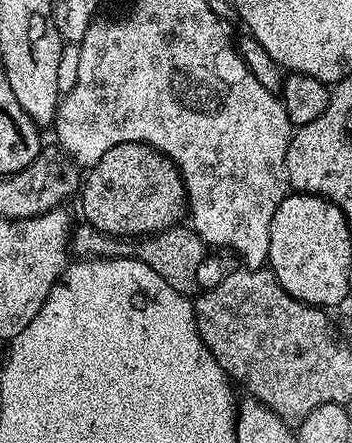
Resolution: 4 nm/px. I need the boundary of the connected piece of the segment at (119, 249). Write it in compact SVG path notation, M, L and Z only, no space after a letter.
M80 223L72 230L70 249L80 259L134 258L136 261L146 263L152 271L161 275L174 291L187 297L195 296L199 292L198 265L203 263L208 252L208 246L202 238L186 225L172 226L146 237L115 237L98 231L98 227Z

